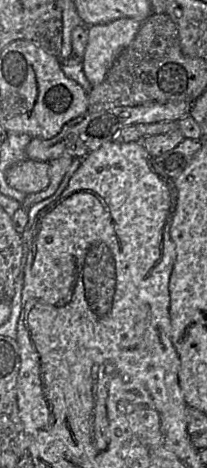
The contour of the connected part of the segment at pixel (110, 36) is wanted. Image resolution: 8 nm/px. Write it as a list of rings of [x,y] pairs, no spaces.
[[[133,18],[88,26],[88,42],[81,62],[93,87],[103,82],[117,56],[134,40],[141,26],[142,22]]]

